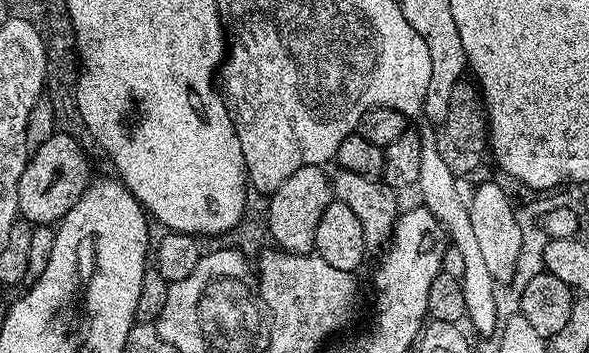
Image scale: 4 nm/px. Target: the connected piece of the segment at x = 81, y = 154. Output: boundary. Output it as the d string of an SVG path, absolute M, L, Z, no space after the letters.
M56 130L47 141L42 141L38 149L31 152L26 166L22 169L22 177L18 181L18 212L27 222L33 225L56 225L63 219L66 213L82 197L82 193L88 187L94 172L88 164L88 155L80 148L81 140L75 135L67 135Z

